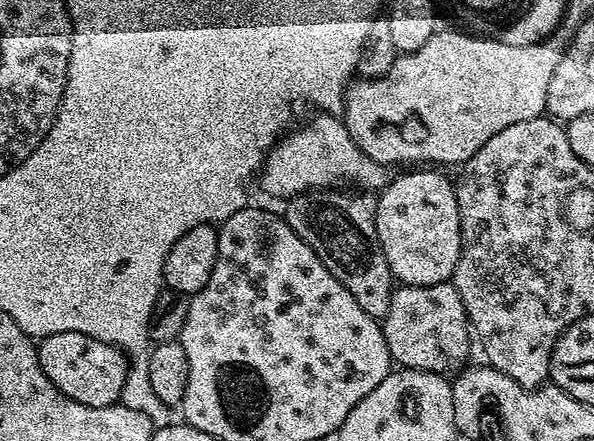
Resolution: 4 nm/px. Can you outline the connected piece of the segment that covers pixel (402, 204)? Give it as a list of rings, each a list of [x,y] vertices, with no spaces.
[[[408,169],[405,175],[400,175],[391,180],[383,191],[379,192],[376,201],[376,232],[378,233],[378,241],[382,253],[386,257],[386,261],[392,270],[393,280],[399,281],[406,287],[421,287],[422,285],[438,285],[439,283],[447,283],[452,278],[454,269],[460,260],[460,214],[458,213],[458,201],[456,200],[456,188],[453,180],[447,179],[440,169]]]

